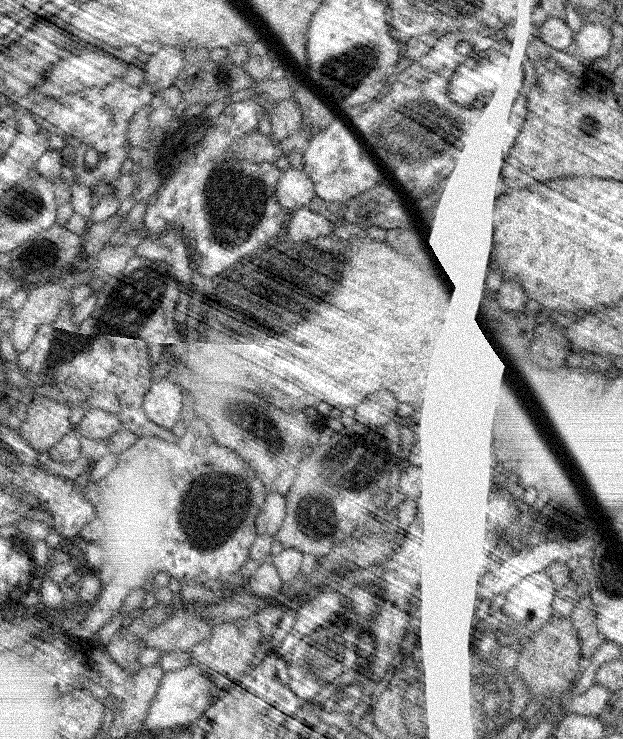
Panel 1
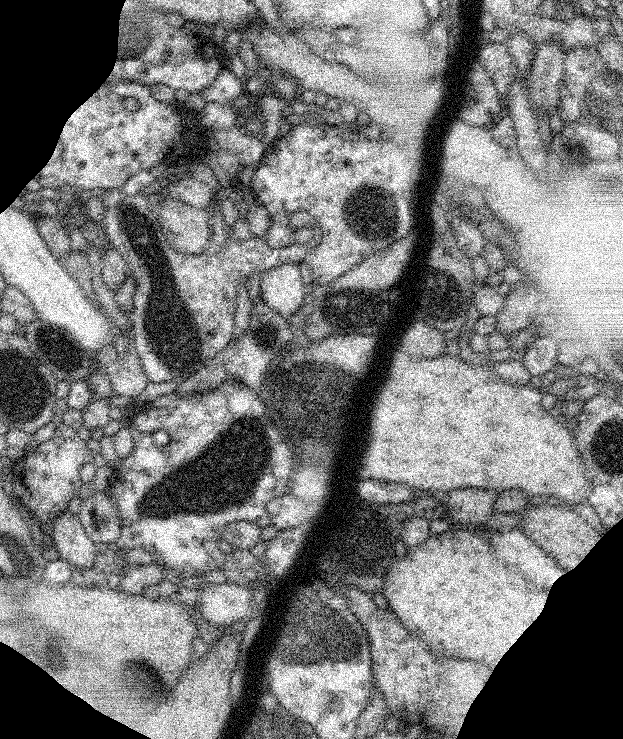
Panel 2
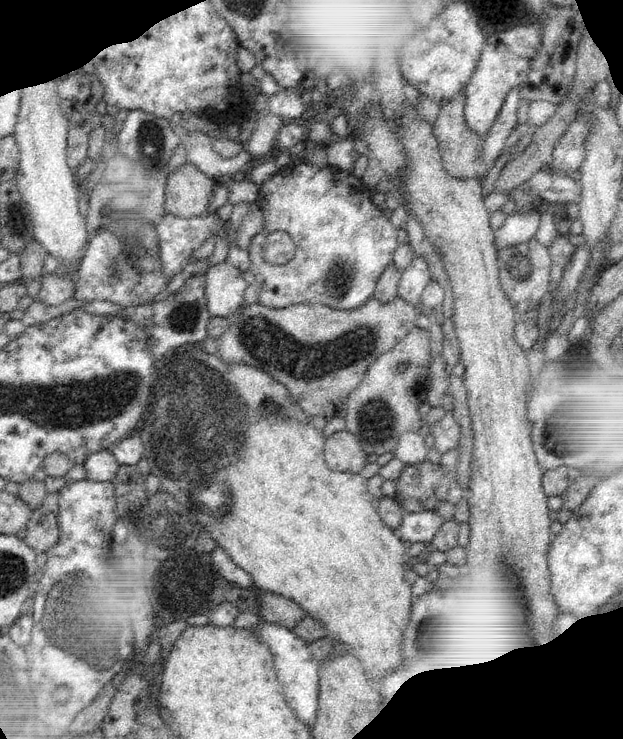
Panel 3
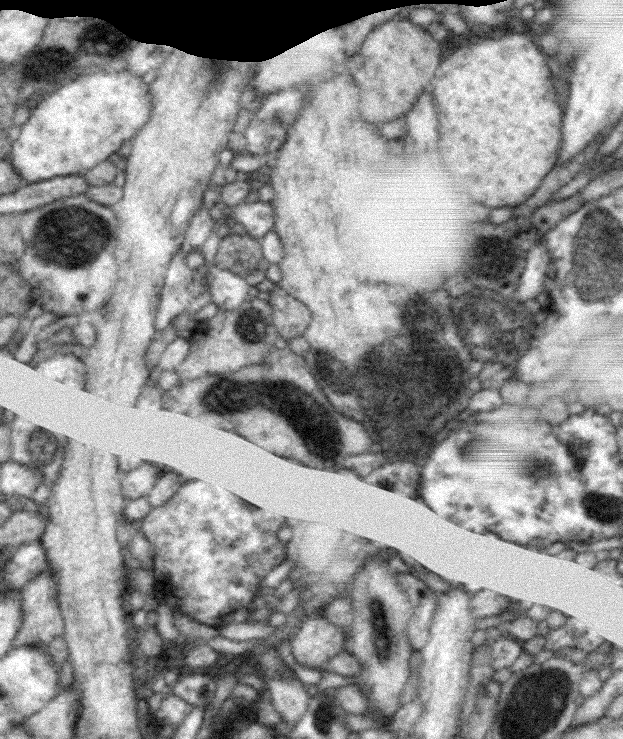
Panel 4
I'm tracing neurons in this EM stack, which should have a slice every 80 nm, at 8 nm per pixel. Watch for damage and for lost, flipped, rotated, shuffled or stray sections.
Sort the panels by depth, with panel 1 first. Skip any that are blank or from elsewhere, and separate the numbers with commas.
1, 2, 3, 4

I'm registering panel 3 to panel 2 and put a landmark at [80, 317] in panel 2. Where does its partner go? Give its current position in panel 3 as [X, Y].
[54, 206]

